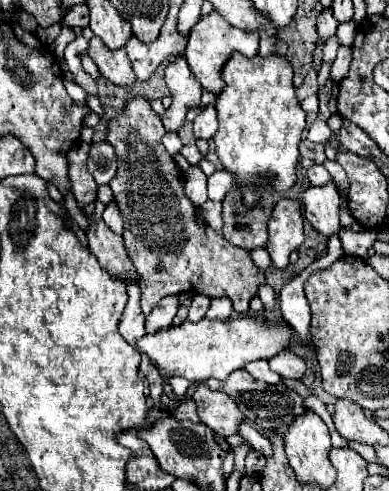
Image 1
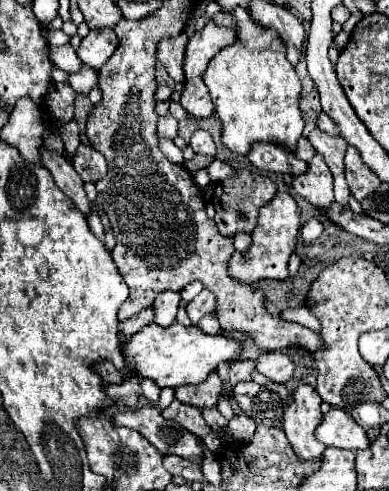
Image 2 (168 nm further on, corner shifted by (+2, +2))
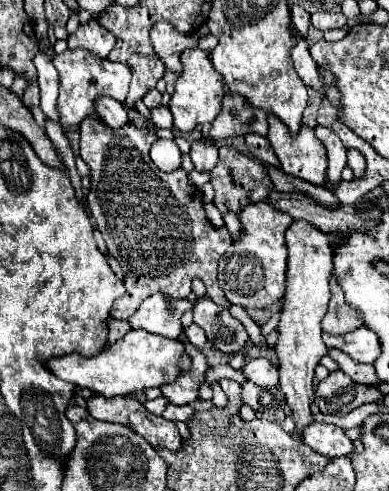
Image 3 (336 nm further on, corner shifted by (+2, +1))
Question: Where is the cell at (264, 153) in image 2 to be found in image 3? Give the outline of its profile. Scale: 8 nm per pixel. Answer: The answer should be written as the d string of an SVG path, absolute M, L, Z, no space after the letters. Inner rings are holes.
M248 133L246 137L246 145L248 145L248 151L252 157L256 157L258 161L262 161L264 165L272 165L272 167L280 167L280 161L270 145L270 141L266 137L258 137L254 133Z

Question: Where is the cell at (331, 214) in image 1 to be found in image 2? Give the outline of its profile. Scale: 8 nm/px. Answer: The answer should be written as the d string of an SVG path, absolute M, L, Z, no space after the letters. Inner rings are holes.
M316 152L314 158L308 162L304 174L294 176L292 188L316 208L326 208L326 204L332 204L332 172L328 170L320 152Z

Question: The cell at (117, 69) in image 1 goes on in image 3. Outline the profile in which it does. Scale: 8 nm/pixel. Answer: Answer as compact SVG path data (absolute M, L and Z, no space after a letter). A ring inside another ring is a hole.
M90 19L86 25L80 25L78 31L68 37L70 49L86 49L102 59L108 57L114 45L116 37L108 29L104 29L96 19Z

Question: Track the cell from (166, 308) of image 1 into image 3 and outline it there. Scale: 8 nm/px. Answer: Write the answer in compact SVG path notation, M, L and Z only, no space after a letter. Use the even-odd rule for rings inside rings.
M108 319L108 329L110 329L110 333L108 333L108 341L110 343L116 343L120 337L124 337L132 327L130 327L130 323L128 321L118 321L118 319Z

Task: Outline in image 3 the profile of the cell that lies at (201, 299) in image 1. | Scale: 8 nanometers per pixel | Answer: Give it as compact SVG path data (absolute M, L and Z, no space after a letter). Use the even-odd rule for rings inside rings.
M200 297L192 311L194 323L206 331L208 341L212 341L220 351L234 353L246 345L248 333L242 323L234 319L228 309L216 305L210 297Z

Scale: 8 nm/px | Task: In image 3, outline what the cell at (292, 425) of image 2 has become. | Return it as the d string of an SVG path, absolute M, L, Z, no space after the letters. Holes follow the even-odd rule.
M294 221L286 231L288 245L288 271L286 271L286 293L282 315L278 323L280 337L274 345L280 359L280 389L292 409L292 419L296 423L294 437L302 441L302 429L312 423L312 403L314 403L314 367L326 355L328 347L322 341L320 321L328 311L330 301L330 273L332 273L332 247L328 237L308 221Z

